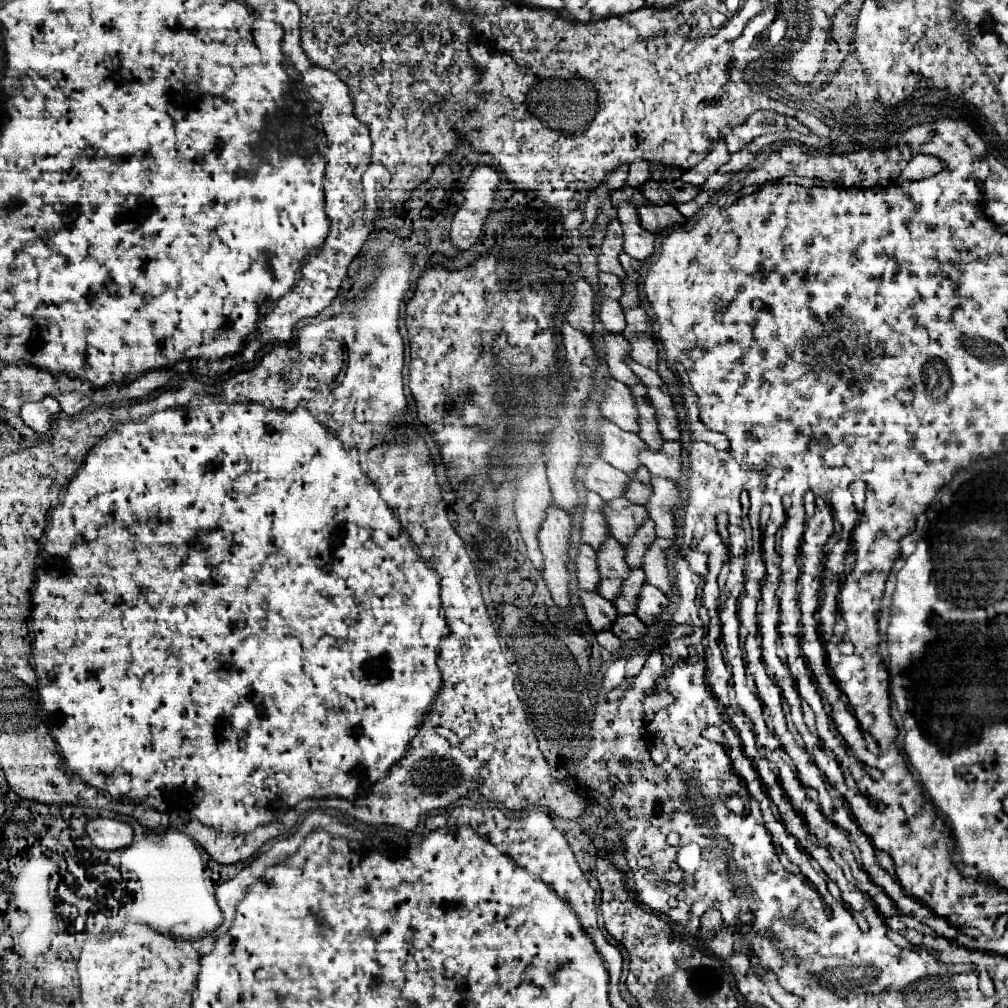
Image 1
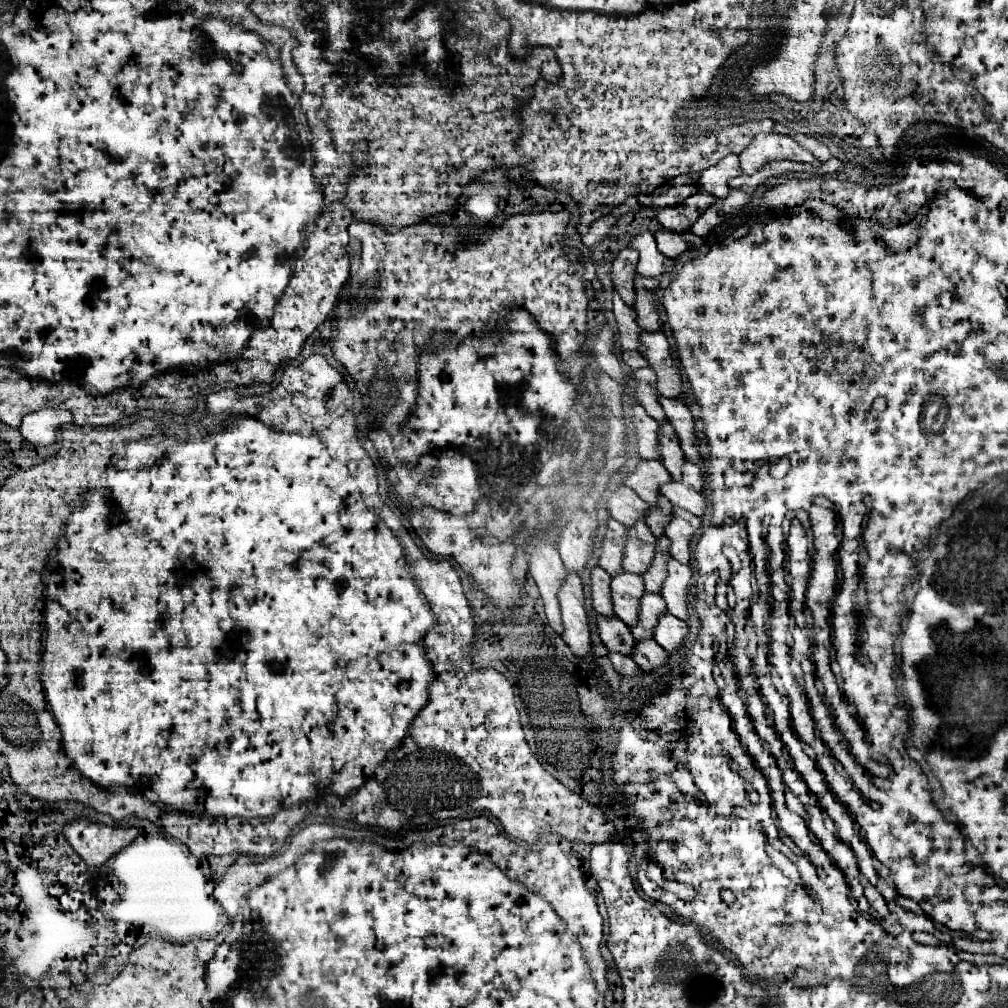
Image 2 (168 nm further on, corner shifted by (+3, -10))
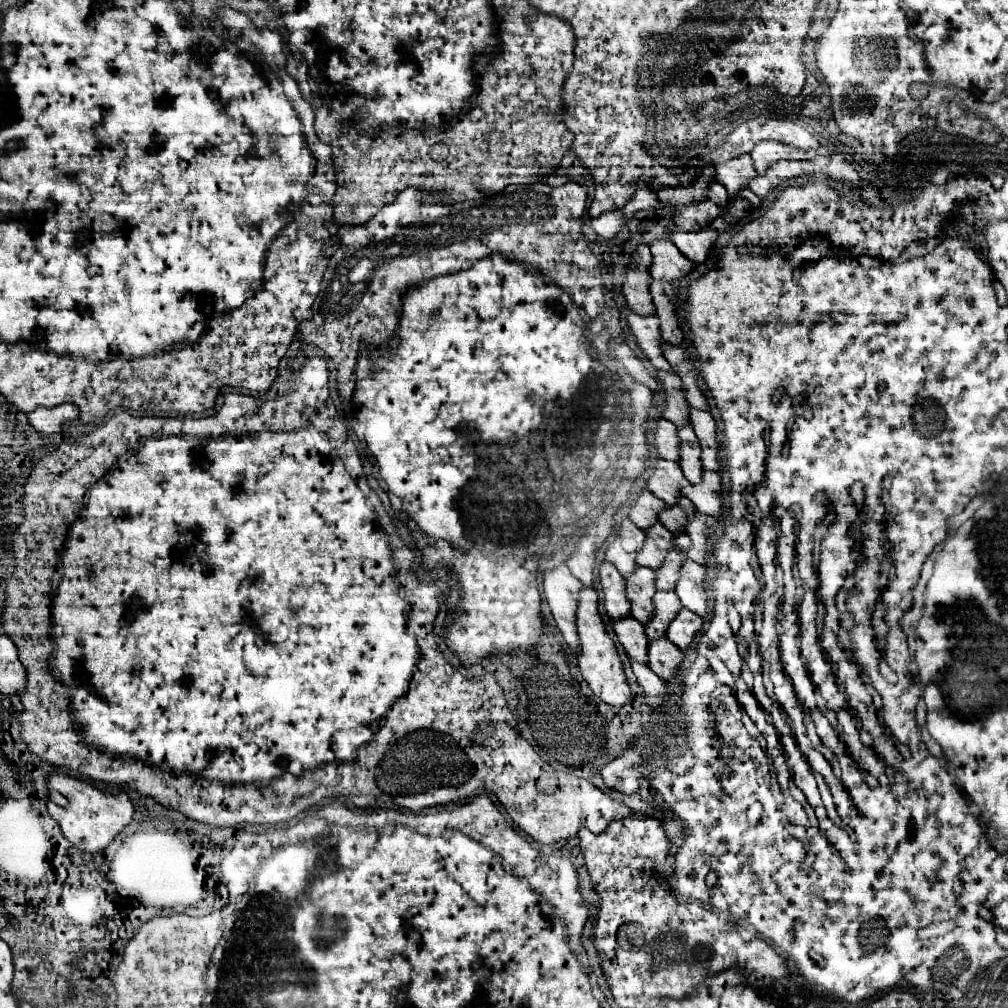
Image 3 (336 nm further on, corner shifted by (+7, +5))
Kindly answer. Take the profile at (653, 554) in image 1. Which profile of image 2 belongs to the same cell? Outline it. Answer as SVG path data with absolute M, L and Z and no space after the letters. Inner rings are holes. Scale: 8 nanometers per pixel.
M672 558L668 562L668 578L664 582L662 596L668 604L668 612L672 612L682 620L690 620L688 602L686 602L690 586L692 586L692 570Z

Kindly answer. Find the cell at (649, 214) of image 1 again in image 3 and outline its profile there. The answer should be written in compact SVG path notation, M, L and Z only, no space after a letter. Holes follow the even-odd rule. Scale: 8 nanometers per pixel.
M704 227L700 231L672 231L670 241L694 263L704 263L714 241L718 237L718 231L712 227Z

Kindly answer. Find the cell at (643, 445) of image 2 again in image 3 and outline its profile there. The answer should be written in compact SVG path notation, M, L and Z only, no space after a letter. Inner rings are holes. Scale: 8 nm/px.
M656 419L654 425L656 425L656 429L654 429L654 445L656 445L658 455L662 459L676 461L676 457L678 457L678 449L676 449L676 425L666 421L666 419Z

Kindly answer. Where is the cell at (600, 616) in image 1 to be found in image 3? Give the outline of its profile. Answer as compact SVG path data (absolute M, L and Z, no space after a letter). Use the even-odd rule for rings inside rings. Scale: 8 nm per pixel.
M622 617L622 619L614 619L612 621L612 629L618 637L618 641L622 643L624 651L640 661L640 663L646 663L648 655L646 655L646 645L648 645L648 639L644 637L644 625L640 621L636 621L634 617Z

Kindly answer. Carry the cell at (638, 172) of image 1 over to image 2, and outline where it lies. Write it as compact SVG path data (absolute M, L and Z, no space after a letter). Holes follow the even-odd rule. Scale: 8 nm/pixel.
M684 174L674 180L670 180L670 186L664 186L664 194L640 194L638 200L642 206L654 206L654 208L666 208L666 206L678 206L688 196L696 194L698 188L694 186L696 174Z

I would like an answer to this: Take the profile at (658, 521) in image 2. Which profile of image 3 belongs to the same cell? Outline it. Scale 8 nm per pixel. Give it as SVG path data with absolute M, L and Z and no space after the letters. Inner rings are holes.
M680 497L676 505L670 505L666 509L662 509L658 513L658 521L670 531L670 533L682 533L684 531L684 517L688 517L688 513L694 513L694 505L692 501L688 501L686 497Z

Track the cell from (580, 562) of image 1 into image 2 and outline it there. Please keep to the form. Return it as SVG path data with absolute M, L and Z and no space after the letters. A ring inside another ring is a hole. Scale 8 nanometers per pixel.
M596 566L592 570L592 606L604 618L614 616L612 600L610 600L612 598L610 580L612 580L612 576L606 570L602 570L600 566Z

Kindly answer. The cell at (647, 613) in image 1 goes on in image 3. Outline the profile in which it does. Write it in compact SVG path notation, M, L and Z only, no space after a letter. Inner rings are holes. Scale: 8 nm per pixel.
M682 609L682 611L670 621L670 625L668 625L668 629L666 629L666 637L668 637L676 647L680 647L680 649L684 651L684 649L690 647L692 637L700 631L700 627L702 627L702 619L700 619L696 613L692 613L692 611L688 611L688 609Z

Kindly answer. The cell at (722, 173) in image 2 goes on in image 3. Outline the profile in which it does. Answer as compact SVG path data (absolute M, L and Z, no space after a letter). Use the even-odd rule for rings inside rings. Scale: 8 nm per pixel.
M742 155L742 157L730 159L722 165L716 165L716 181L726 187L730 197L734 197L738 193L738 189L746 187L746 181L756 175L758 173L752 167L750 155Z

